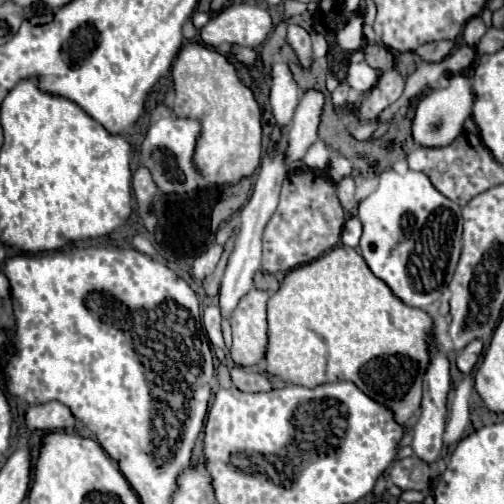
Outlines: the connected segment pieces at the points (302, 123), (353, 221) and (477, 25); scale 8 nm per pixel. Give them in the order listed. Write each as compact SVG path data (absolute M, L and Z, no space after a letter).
M309 88L301 94L291 128L289 128L289 148L287 160L301 160L307 148L319 138L321 114L325 108L325 96L317 88Z
M349 218L341 234L341 244L349 248L357 248L359 240L361 240L361 222L357 218Z
M475 16L475 18L471 18L469 22L467 22L467 26L465 26L465 30L463 30L463 38L465 38L465 42L469 44L469 46L475 46L479 40L481 40L481 36L485 34L485 24L483 24L483 20L481 20L481 16Z

